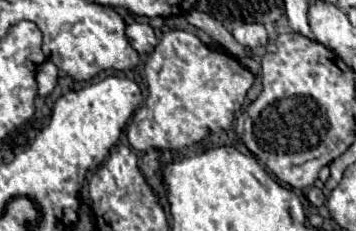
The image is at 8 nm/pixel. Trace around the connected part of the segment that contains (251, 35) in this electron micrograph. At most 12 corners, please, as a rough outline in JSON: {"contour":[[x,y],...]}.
{"contour":[[259,23],[233,29],[233,37],[249,49],[267,45],[267,31]]}

